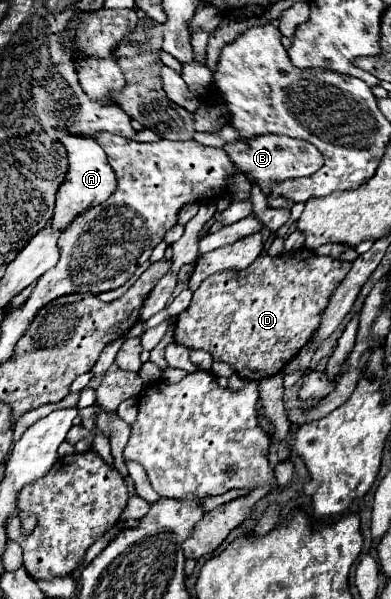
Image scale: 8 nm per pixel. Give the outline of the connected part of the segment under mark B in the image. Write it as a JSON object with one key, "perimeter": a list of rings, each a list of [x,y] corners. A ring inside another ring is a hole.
{"perimeter":[[[256,135],[250,139],[236,139],[230,141],[228,147],[224,147],[228,157],[232,157],[232,163],[250,179],[254,179],[262,193],[270,197],[272,185],[288,181],[288,179],[298,179],[298,177],[308,177],[316,173],[324,159],[322,153],[308,141],[304,139],[294,139],[294,137],[280,137],[280,135]]]}

